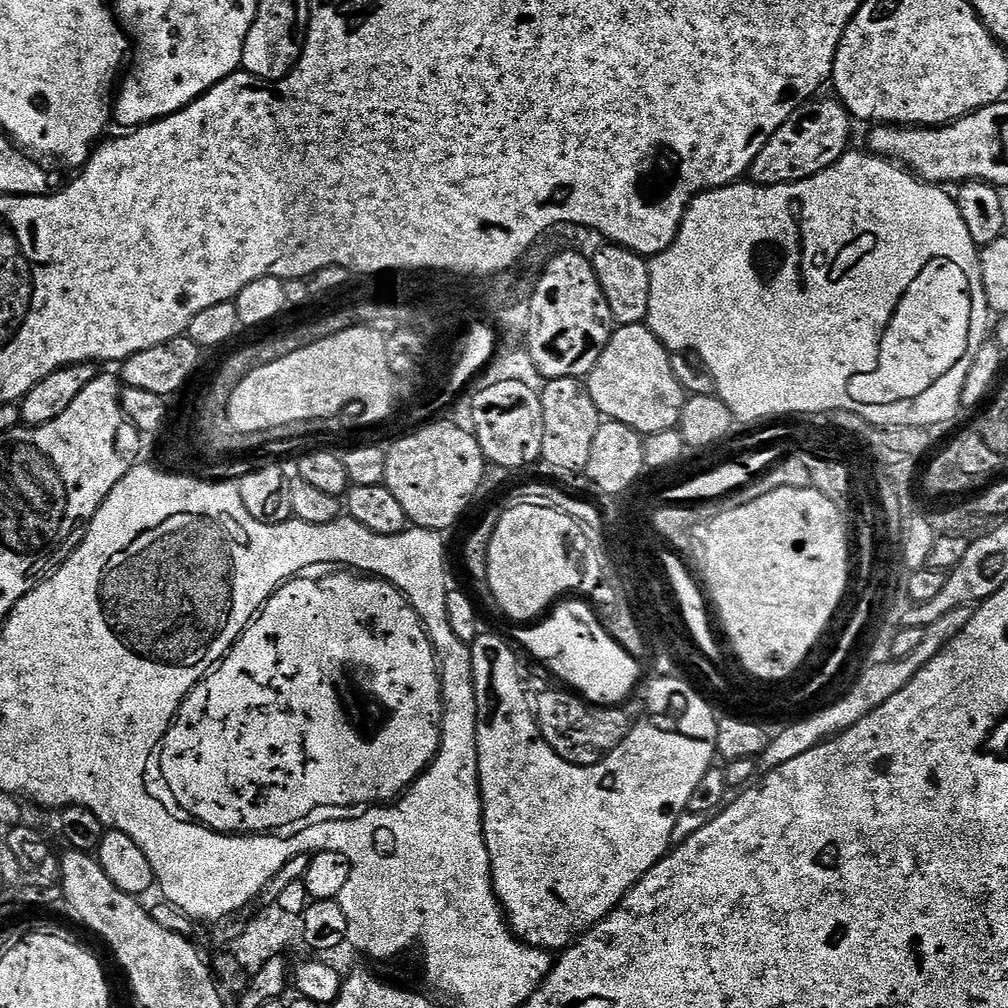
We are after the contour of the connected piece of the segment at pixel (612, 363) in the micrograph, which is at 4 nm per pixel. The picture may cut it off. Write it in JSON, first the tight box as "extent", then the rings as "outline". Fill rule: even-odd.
{"extent":[586,324,686,434],"outline":[[[622,324],[613,331],[604,353],[598,358],[591,372],[586,377],[588,393],[594,398],[601,417],[617,420],[630,426],[641,434],[661,432],[667,428],[676,428],[684,409],[686,391],[680,385],[676,372],[672,369],[669,349],[644,324]]]}

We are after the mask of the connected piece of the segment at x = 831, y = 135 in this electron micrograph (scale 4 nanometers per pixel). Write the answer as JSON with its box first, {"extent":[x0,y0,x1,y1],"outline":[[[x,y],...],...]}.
{"extent":[750,98,853,184],"outline":[[[813,98],[803,104],[776,133],[762,146],[758,158],[754,158],[750,169],[750,180],[754,184],[789,184],[810,178],[838,162],[849,151],[848,139],[852,136],[853,117],[839,99],[820,100]]]}

